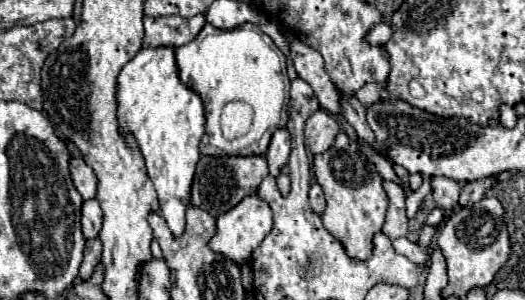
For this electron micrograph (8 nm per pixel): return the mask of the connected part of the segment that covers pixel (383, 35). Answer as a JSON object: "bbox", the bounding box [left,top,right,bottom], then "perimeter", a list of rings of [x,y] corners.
{"bbox":[367,23,393,44],"perimeter":[[[381,23],[371,29],[371,32],[367,35],[367,42],[369,44],[387,44],[391,36],[393,36],[393,31],[390,25]]]}

